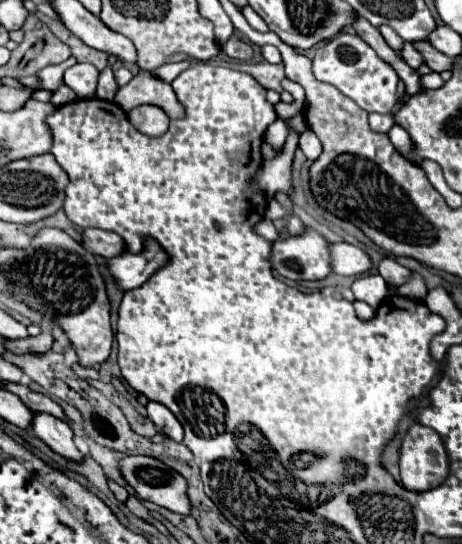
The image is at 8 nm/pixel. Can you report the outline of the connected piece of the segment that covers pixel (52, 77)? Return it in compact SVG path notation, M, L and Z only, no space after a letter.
M71 56L67 61L64 61L58 65L50 65L42 69L37 76L41 80L38 87L27 88L25 91L29 91L29 95L39 89L45 89L49 91L55 91L63 83L64 72L77 63L76 59Z

